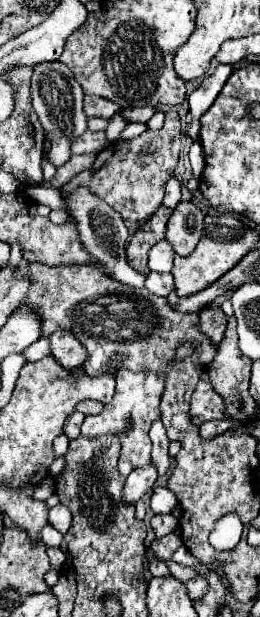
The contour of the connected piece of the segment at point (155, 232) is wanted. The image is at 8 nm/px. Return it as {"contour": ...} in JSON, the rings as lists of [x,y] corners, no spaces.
{"contour":[[[160,208],[156,214],[154,214],[154,220],[146,220],[138,232],[132,236],[130,244],[126,246],[126,258],[128,258],[128,264],[140,272],[140,274],[148,274],[150,268],[148,268],[148,252],[150,248],[160,242],[164,238],[164,232],[166,232],[166,222],[170,218],[170,210],[168,208]]]}

